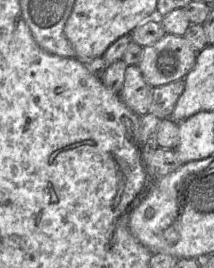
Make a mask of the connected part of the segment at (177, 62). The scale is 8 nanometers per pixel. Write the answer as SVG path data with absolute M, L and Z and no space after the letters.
M165 34L156 43L143 48L138 67L151 87L185 79L196 63L197 52L184 36Z

